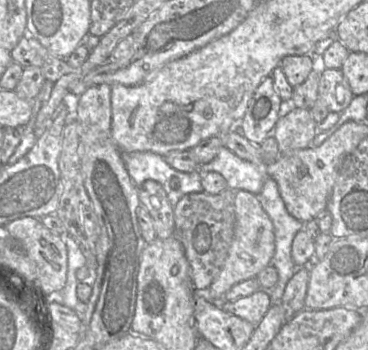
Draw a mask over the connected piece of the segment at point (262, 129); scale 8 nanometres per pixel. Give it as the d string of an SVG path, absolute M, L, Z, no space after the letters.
M264 78L242 118L243 136L253 145L260 145L273 132L280 117L281 102L273 78Z

